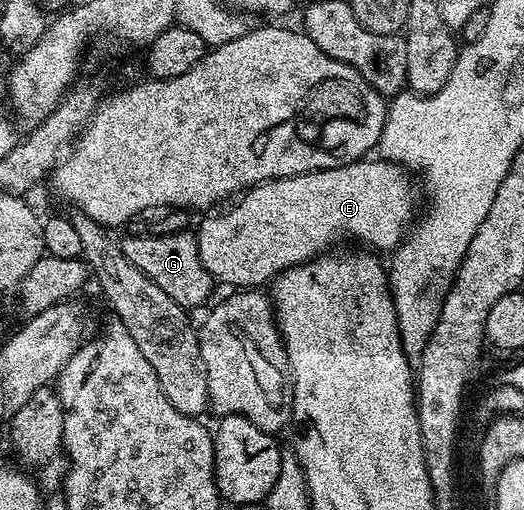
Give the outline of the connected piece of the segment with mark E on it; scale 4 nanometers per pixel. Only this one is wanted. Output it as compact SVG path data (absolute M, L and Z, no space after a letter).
M372 159L356 160L340 168L325 168L322 172L305 172L302 176L265 180L255 188L247 189L235 201L237 204L233 208L217 216L206 217L200 229L195 229L202 266L206 266L213 281L233 284L231 287L236 290L256 290L275 280L286 269L305 264L307 260L315 260L317 256L327 253L331 249L328 247L339 240L361 240L364 243L361 245L372 250L395 250L414 220L412 211L416 208L416 196L412 193L413 177L391 160Z

